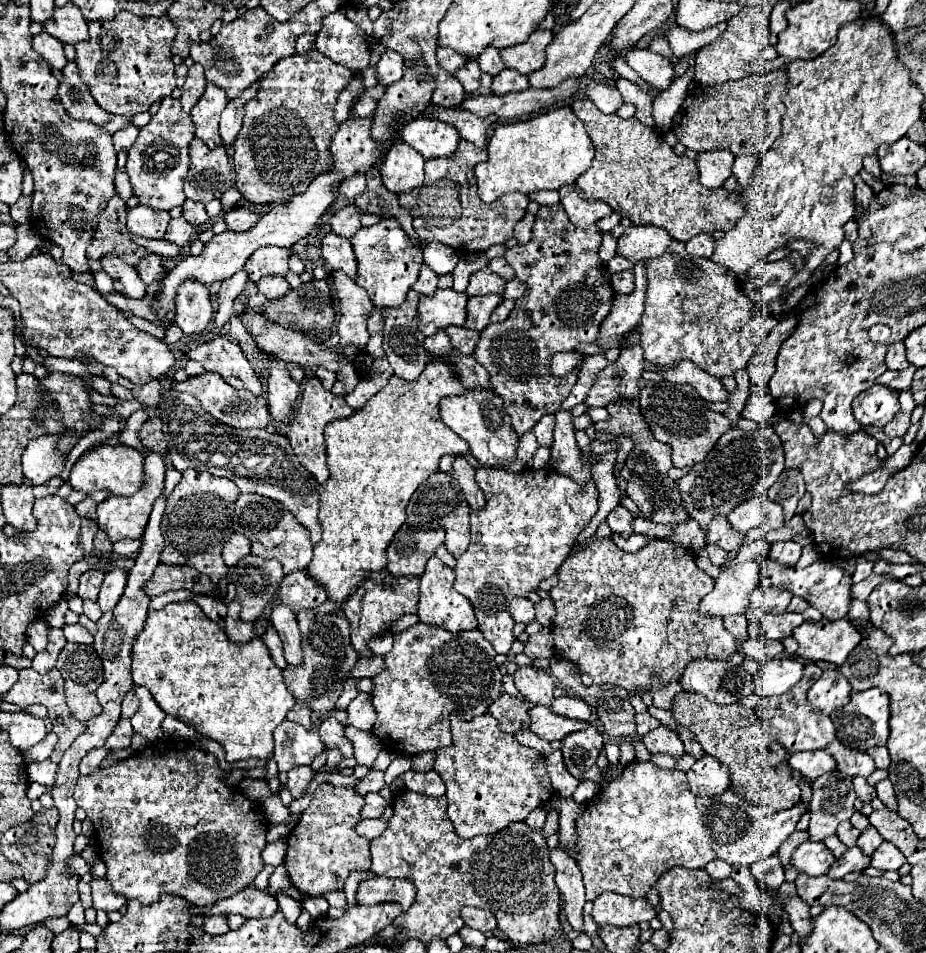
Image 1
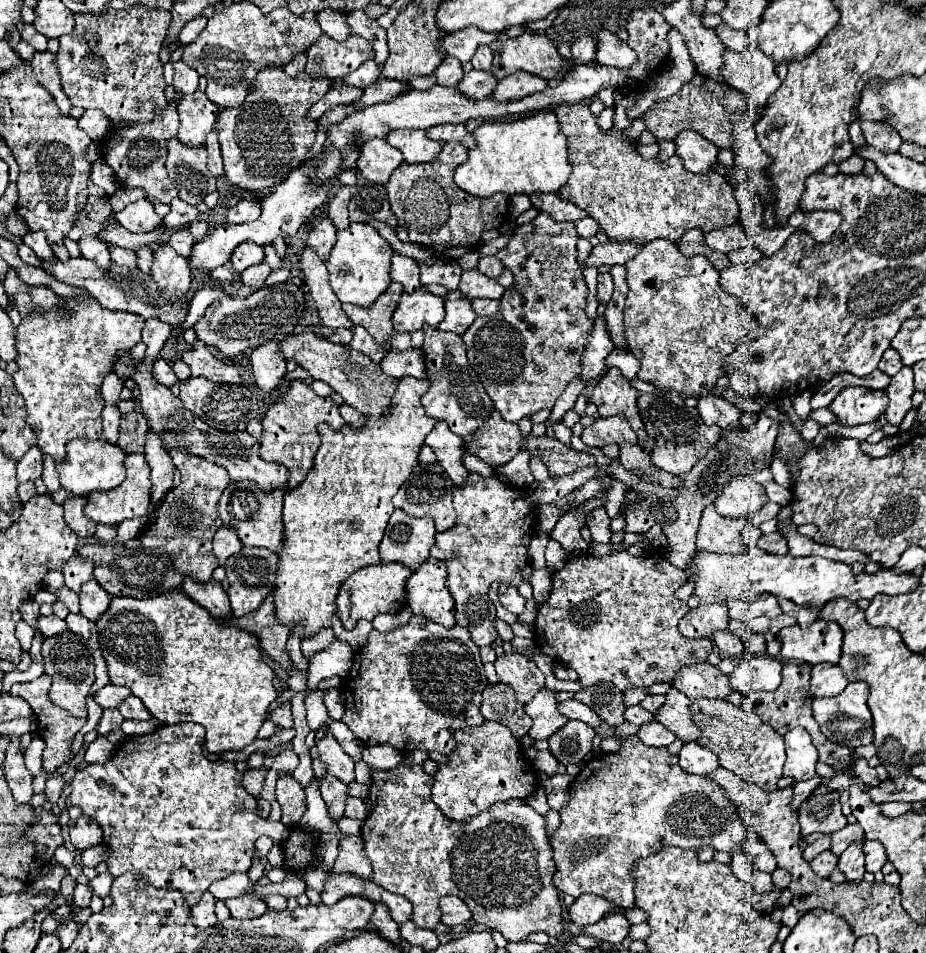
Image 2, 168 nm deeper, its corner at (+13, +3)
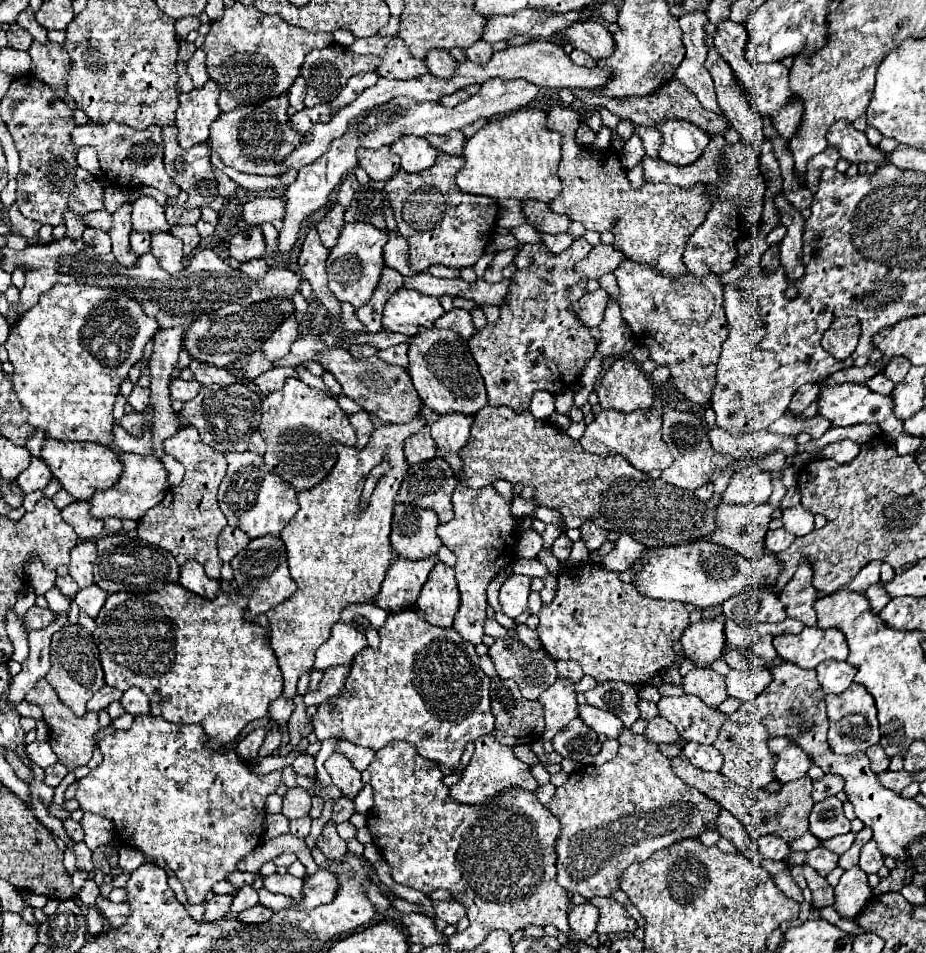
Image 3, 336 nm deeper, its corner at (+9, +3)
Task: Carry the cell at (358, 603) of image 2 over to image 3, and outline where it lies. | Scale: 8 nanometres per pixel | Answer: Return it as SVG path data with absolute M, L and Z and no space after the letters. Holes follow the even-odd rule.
M437 555L417 561L397 559L387 571L381 591L375 597L375 605L389 613L411 609L437 561Z

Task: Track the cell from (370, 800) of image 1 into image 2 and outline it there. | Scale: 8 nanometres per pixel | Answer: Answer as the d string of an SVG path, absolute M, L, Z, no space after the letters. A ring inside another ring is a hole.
M349 797L349 799L347 799L347 805L345 805L345 817L365 819L365 817L367 817L367 813L365 813L363 799L359 799L359 797Z

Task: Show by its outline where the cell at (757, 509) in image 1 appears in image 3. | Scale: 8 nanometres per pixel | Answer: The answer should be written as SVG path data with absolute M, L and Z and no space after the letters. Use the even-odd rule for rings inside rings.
M747 467L739 473L735 473L723 491L723 501L733 505L745 505L745 503L765 503L773 493L771 475L757 469Z

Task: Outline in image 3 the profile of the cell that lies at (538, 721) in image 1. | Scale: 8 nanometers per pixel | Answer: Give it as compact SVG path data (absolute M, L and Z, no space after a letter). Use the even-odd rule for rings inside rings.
M559 677L555 685L551 685L539 701L545 707L545 731L543 741L551 741L557 731L561 731L577 713L577 697L575 697L575 683L571 679Z

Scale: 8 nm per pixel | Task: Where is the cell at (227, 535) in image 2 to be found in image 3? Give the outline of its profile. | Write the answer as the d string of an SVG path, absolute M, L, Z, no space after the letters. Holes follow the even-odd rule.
M227 525L227 527L219 533L219 541L217 541L221 561L223 561L223 563L229 563L241 549L247 547L249 541L251 541L251 539L247 537L247 533L243 533L243 531L237 529L237 527L229 527L229 525Z

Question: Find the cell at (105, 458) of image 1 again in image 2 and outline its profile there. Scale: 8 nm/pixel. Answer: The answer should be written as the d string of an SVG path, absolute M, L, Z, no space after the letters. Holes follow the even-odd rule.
M75 439L67 443L67 457L63 463L57 463L57 473L61 487L71 491L73 495L89 495L91 491L109 491L125 481L125 451L119 449L119 445L113 445L109 441L97 439L97 441L83 441Z

